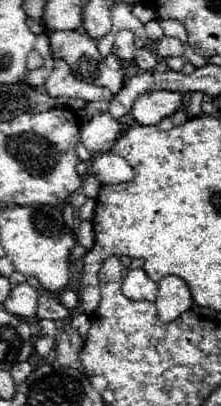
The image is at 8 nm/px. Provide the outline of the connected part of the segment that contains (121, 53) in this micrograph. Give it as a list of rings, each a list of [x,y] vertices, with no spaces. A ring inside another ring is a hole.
[[[121,30],[121,32],[115,36],[113,52],[115,52],[121,60],[133,60],[133,58],[135,58],[135,52],[137,52],[133,32],[129,32],[129,30]]]

